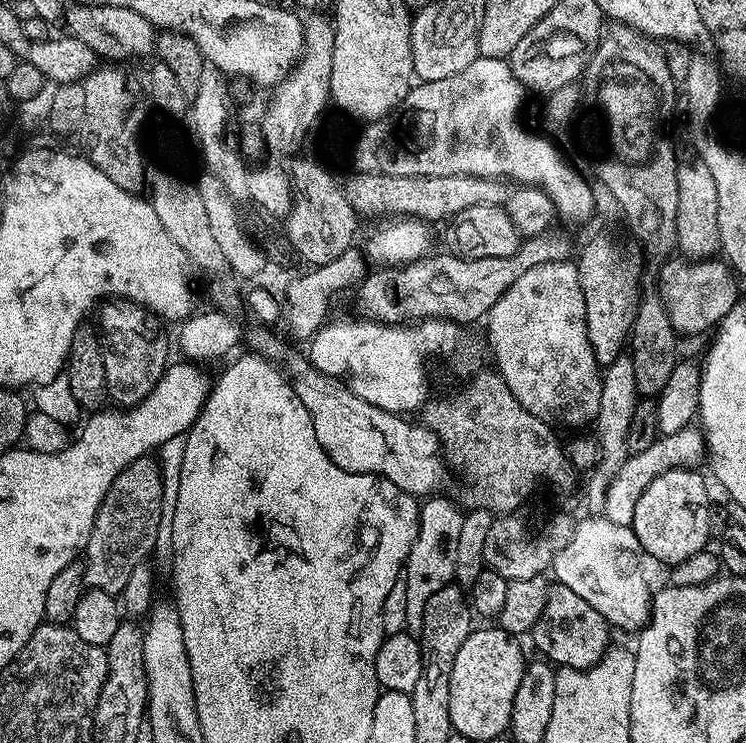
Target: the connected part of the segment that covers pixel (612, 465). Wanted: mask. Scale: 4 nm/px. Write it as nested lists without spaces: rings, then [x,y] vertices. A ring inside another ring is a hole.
[[[621,354],[614,363],[605,367],[601,375],[602,395],[598,414],[594,421],[595,435],[598,437],[599,461],[598,471],[604,476],[596,476],[588,484],[588,504],[596,510],[603,509],[604,496],[611,478],[630,455],[628,451],[628,427],[633,418],[640,395],[634,377],[634,366],[629,355]]]

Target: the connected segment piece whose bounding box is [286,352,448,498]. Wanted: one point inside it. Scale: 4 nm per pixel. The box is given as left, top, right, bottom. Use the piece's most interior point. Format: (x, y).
(374, 442)

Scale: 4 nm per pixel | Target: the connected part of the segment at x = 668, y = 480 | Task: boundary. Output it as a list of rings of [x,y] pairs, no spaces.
[[[691,468],[667,470],[646,486],[634,508],[632,529],[641,549],[665,566],[686,562],[709,547],[712,512],[708,509],[708,484]]]

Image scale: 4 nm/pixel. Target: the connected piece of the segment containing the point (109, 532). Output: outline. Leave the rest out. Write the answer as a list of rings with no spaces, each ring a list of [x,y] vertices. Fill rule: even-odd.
[[[151,455],[135,460],[110,486],[98,514],[94,518],[94,530],[88,539],[88,545],[82,553],[84,564],[84,582],[88,588],[102,590],[106,594],[119,597],[120,591],[130,582],[130,573],[134,566],[149,559],[152,547],[160,536],[160,515],[165,515],[164,476]]]

